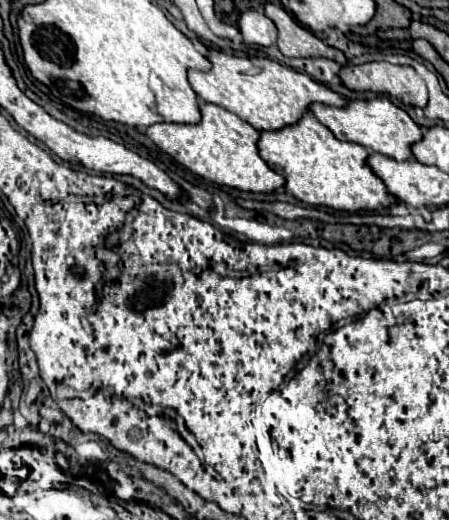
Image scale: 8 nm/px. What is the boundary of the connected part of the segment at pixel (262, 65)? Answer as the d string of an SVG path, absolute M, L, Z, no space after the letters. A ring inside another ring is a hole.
M210 51L208 61L212 63L210 71L206 73L188 71L188 83L194 89L194 93L202 101L214 103L238 115L256 131L274 131L286 125L294 125L308 111L308 105L314 101L322 101L332 107L346 105L344 97L334 93L326 85L314 81L306 73L284 67L278 61L268 57L240 59L236 55L222 51ZM244 71L247 72L244 73Z

